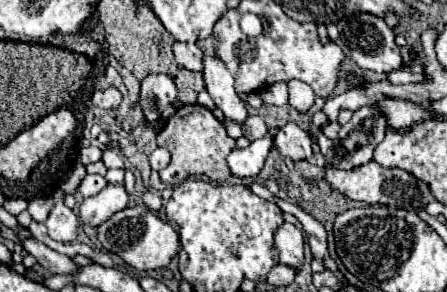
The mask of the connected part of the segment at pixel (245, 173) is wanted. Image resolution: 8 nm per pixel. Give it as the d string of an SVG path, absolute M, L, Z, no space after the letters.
M278 127L270 128L263 139L253 141L247 149L231 151L227 157L227 165L231 173L241 179L253 179L255 175L259 175L277 131L279 131Z

